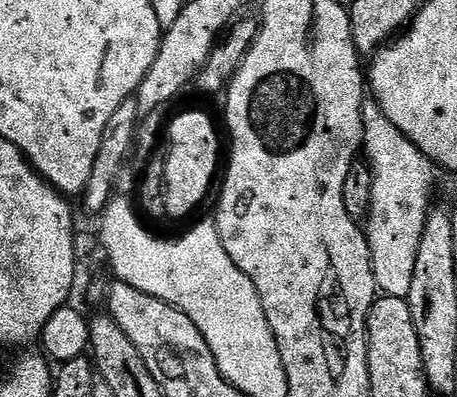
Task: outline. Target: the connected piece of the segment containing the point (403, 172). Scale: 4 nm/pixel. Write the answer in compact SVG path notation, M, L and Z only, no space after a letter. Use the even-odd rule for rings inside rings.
M367 99L362 102L362 148L364 160L372 171L372 203L370 216L364 225L366 241L370 244L370 258L374 272L374 284L379 294L387 297L406 297L412 291L412 275L416 272L416 251L420 251L420 235L424 235L424 223L430 214L434 184L438 181L440 170L433 161L428 160L421 151L384 115L377 101Z

